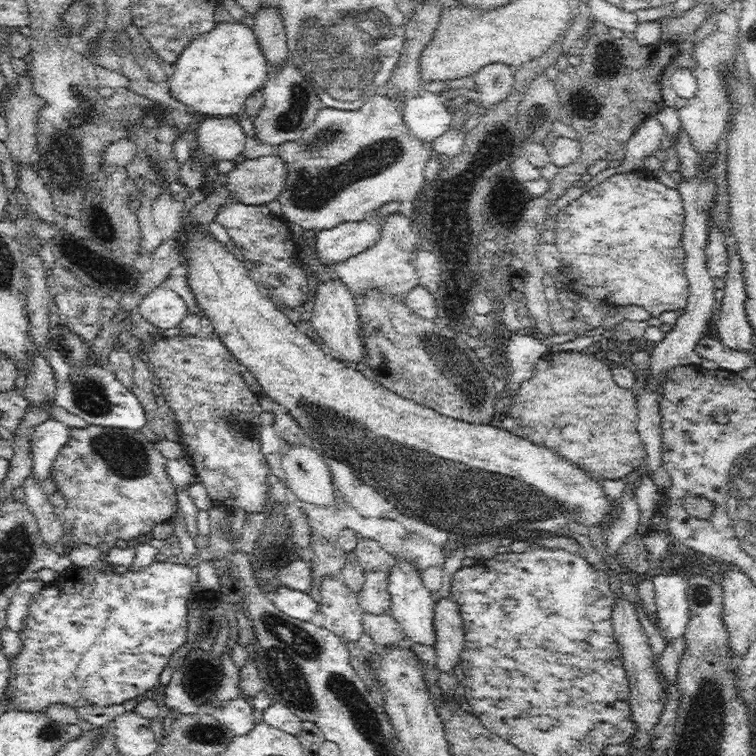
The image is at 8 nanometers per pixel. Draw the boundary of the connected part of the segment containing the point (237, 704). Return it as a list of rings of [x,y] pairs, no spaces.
[[[241,694],[239,698],[234,698],[223,705],[216,705],[213,701],[207,704],[208,714],[212,715],[218,722],[226,725],[236,735],[243,735],[250,732],[254,724],[252,717],[252,706]]]

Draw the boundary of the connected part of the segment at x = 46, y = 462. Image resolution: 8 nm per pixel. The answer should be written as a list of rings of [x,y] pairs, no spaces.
[[[47,419],[36,426],[32,436],[31,458],[33,461],[32,476],[39,484],[50,476],[60,450],[68,443],[70,432],[70,426],[53,419]]]

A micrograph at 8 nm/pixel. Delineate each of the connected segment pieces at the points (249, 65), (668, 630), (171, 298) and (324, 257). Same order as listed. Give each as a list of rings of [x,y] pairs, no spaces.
[[[220,22],[206,34],[198,35],[180,53],[178,61],[168,67],[168,88],[172,99],[192,107],[197,117],[230,117],[241,114],[245,100],[256,90],[263,89],[270,72],[269,63],[256,41],[253,27],[241,22]]]
[[[677,572],[654,573],[655,603],[657,606],[656,628],[663,638],[676,640],[685,636],[690,618],[690,607],[687,599],[689,578]]]
[[[154,287],[136,308],[156,329],[168,330],[179,327],[181,320],[187,315],[184,299],[172,289]]]
[[[346,221],[316,233],[316,255],[328,266],[340,264],[351,256],[370,248],[380,238],[382,223],[378,221]]]

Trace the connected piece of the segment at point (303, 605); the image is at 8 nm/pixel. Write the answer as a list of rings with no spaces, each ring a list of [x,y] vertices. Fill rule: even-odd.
[[[280,585],[270,598],[274,606],[299,621],[310,621],[319,611],[317,603],[309,593]]]

